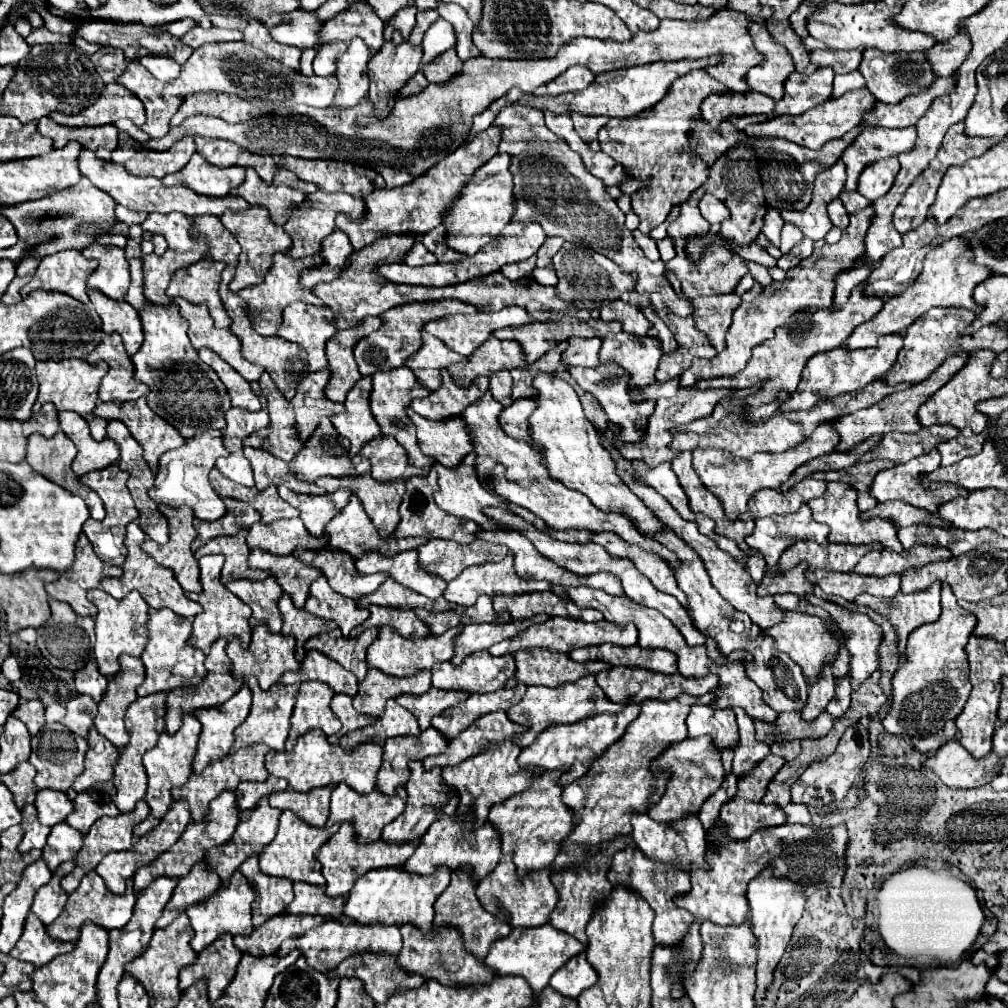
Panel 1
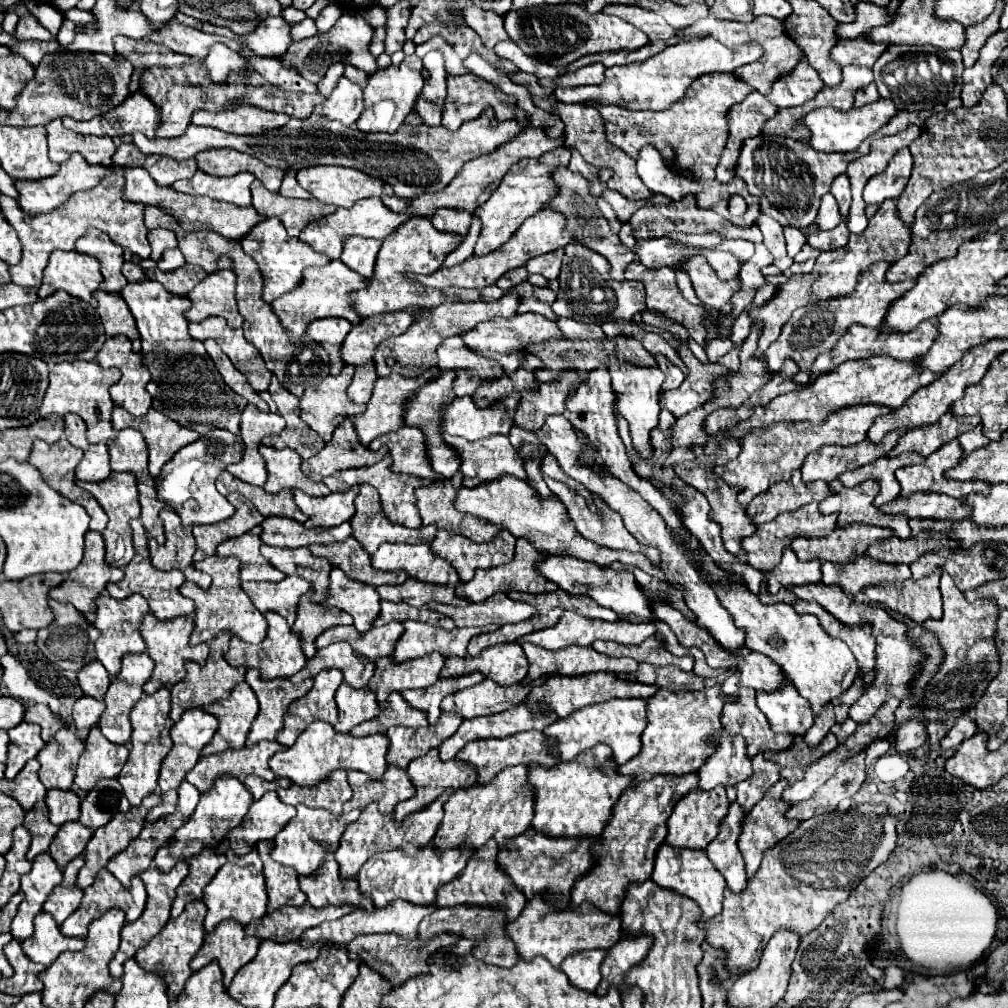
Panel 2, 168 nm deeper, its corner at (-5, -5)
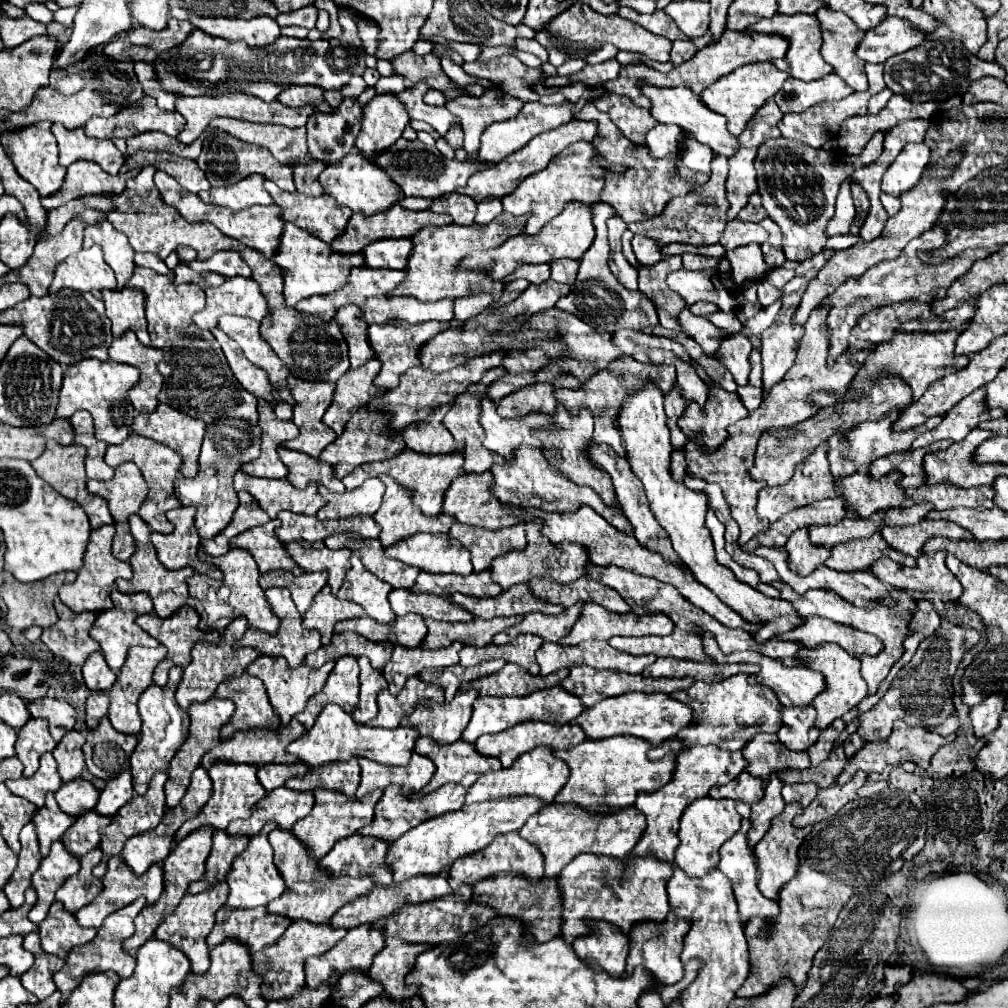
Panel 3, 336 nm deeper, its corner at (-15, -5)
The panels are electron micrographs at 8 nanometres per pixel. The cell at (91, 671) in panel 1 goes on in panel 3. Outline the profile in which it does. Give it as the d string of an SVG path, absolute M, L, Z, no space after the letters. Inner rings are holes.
M93 652L83 664L83 680L91 692L107 692L115 682L115 672L107 666L101 652Z

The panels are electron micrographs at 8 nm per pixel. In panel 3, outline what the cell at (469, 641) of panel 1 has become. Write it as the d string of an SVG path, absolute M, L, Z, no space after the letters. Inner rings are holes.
M583 602L563 610L557 616L547 616L541 612L527 614L523 618L523 622L519 622L507 630L507 636L509 636L509 640L513 640L519 634L535 634L547 642L559 642L563 636L569 634L571 626L575 624L575 620L581 614L581 608L583 608Z

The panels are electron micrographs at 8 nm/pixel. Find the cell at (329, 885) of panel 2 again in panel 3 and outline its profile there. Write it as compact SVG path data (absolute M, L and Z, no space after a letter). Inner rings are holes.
M353 834L339 840L327 856L319 860L319 868L329 872L331 878L369 876L373 884L389 886L393 882L391 868L385 864L387 842L371 836Z

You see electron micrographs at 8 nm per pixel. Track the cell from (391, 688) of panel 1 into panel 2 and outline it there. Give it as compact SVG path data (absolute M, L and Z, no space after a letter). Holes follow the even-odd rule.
M439 652L417 660L405 660L401 664L393 662L389 656L375 660L377 668L369 680L369 688L377 694L379 702L385 702L391 692L401 692L405 688L427 688L439 680L439 672L445 658Z

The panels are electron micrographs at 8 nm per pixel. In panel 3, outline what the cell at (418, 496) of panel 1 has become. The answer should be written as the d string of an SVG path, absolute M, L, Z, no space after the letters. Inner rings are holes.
M491 472L483 474L463 474L453 480L453 484L447 488L445 498L443 498L443 514L451 514L457 522L469 524L469 526L479 526L487 530L499 530L507 526L515 526L519 522L525 522L529 518L527 512L517 512L517 510L503 510L499 500L489 492L489 484L493 482Z

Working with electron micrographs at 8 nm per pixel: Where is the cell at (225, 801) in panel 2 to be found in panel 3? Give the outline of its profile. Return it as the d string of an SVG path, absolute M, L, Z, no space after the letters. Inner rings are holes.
M213 764L209 770L209 776L213 780L213 794L209 802L203 806L201 816L203 824L211 826L213 830L225 830L231 820L235 818L249 818L253 806L267 794L265 788L257 780L257 766L251 764Z

